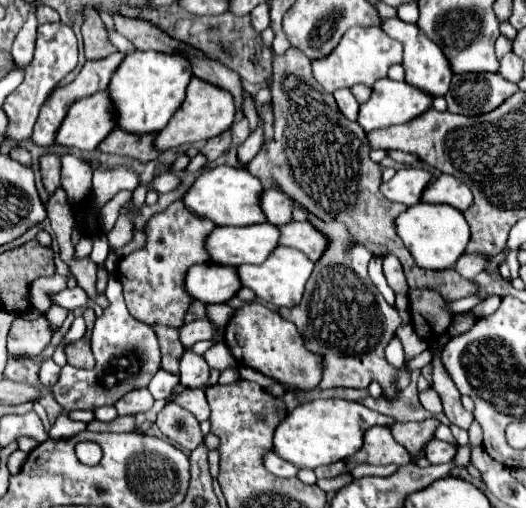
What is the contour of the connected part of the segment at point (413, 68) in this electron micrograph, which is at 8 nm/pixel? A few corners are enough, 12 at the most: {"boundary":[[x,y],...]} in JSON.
{"boundary":[[384,20],[404,46],[406,82],[444,96],[454,72],[416,24]]}

